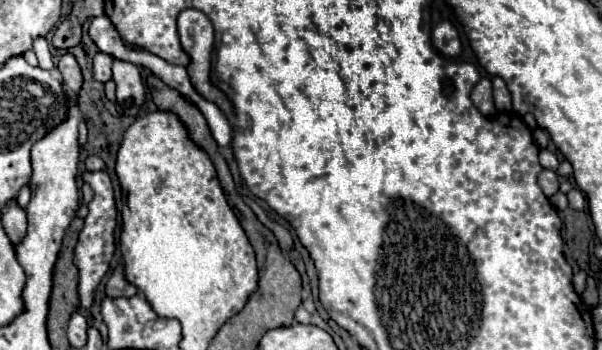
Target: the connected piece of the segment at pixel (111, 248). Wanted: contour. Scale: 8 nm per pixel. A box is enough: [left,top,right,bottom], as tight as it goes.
[75,172,117,311]

